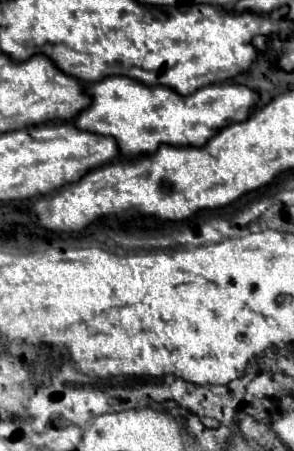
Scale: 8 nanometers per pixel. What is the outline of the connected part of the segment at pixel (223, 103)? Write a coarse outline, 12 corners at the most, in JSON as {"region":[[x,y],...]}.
{"region":[[115,75],[87,87],[77,127],[125,157],[205,145],[259,93],[219,83],[183,97]]}

